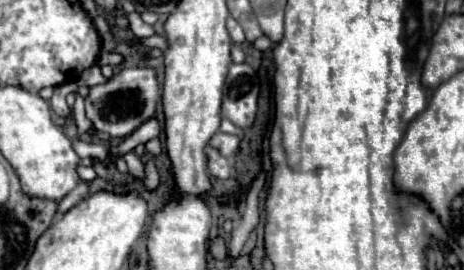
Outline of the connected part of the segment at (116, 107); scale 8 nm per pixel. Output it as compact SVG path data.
M147 67L121 69L121 73L111 77L107 83L91 87L89 95L85 97L85 113L95 129L105 131L111 137L127 137L141 123L153 117L157 99L159 99L159 85L153 69Z

